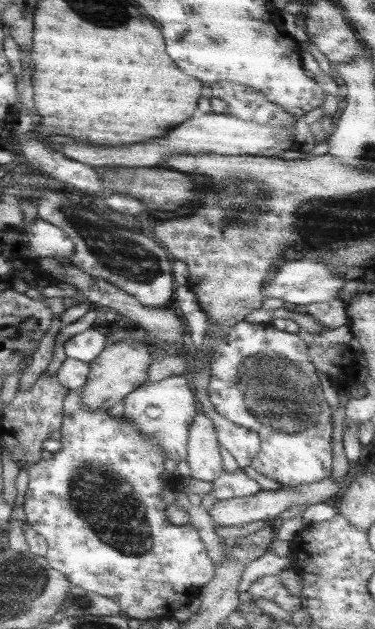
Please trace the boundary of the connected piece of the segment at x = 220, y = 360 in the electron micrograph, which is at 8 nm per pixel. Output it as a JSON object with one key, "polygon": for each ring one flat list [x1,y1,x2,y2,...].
{"polygon":[[244,321,237,322,233,326,229,326,229,330,223,334,223,336,218,337,215,340,211,340,211,354,209,354,207,362,207,370,209,376,209,383,206,387,207,396,210,403,213,405,214,411,222,416,223,418,231,421,237,426,248,428,251,431,255,431,259,435,259,448,258,452,253,454,249,466,263,474,265,478,269,480,275,480,279,482,281,487,285,488,295,488,295,486,303,486,305,484,311,484,311,482,319,482,320,480,325,480,325,478,330,478,331,470,331,411,327,402,322,396,320,384,316,376,314,366,309,362,309,356,307,356,307,346,301,338,299,338,295,333,287,333,285,331,275,329,271,324,261,324,254,325,249,324]]}

